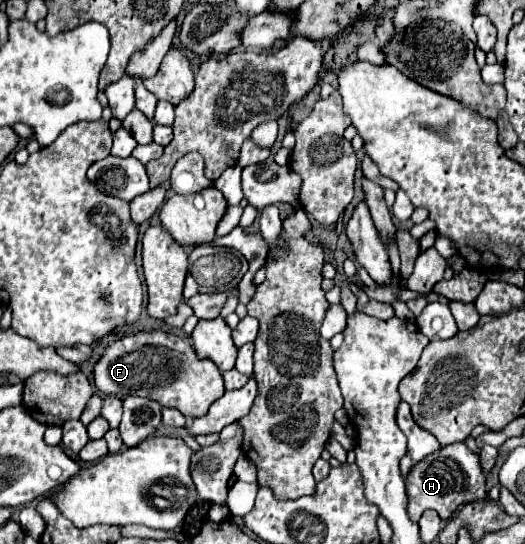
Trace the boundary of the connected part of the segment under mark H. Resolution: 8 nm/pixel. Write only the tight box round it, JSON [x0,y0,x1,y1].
[406,443,490,521]

